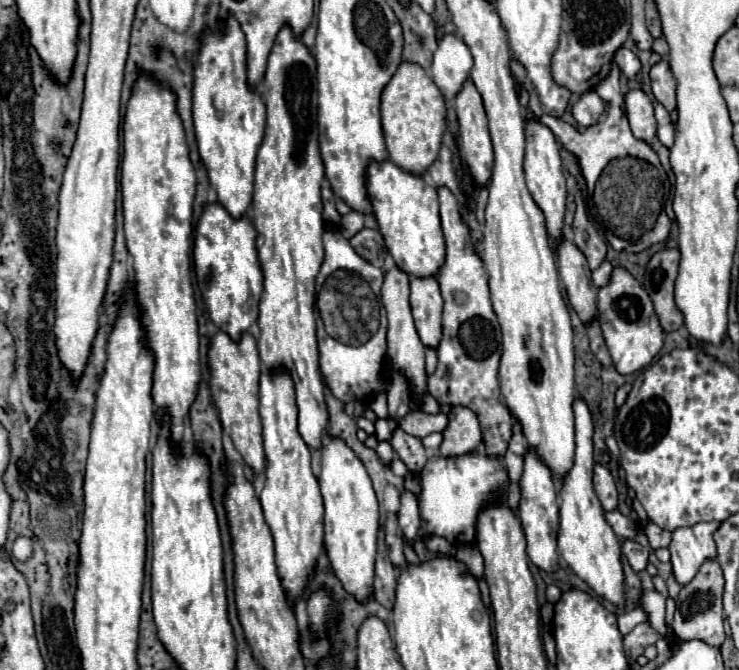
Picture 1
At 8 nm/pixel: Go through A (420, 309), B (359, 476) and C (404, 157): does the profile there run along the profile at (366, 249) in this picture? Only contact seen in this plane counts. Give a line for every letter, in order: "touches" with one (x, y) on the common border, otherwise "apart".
A: apart
B: apart
C: apart

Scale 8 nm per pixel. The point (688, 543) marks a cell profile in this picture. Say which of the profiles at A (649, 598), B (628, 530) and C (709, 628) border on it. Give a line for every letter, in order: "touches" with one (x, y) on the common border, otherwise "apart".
A: apart
B: apart
C: touches (697, 572)

